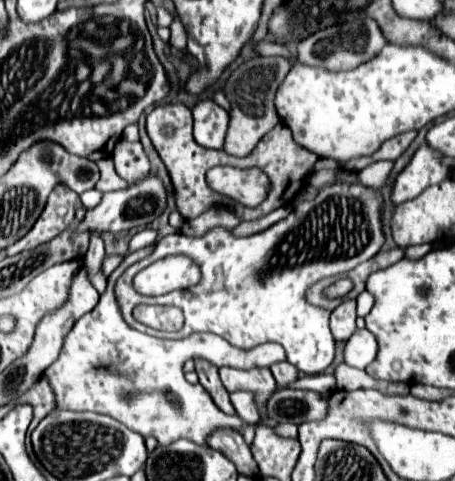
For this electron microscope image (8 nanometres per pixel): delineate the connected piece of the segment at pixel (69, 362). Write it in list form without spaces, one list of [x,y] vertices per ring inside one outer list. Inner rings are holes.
[[[108,277],[108,289],[102,293],[100,303],[96,305],[96,309],[94,309],[92,313],[86,313],[86,315],[84,315],[84,317],[72,327],[72,331],[64,337],[64,345],[62,345],[62,351],[60,351],[58,359],[56,359],[56,361],[44,371],[44,377],[46,377],[46,381],[50,383],[50,387],[52,387],[52,391],[54,391],[56,409],[68,409],[68,411],[94,411],[94,413],[110,415],[110,417],[118,419],[120,423],[124,423],[128,429],[140,433],[142,437],[154,437],[160,445],[170,445],[170,443],[174,443],[174,441],[178,441],[178,439],[190,439],[190,441],[194,441],[194,443],[198,443],[198,445],[206,445],[208,437],[210,437],[214,431],[218,431],[218,429],[234,429],[234,431],[242,431],[242,429],[244,429],[242,419],[240,419],[238,415],[226,415],[226,413],[222,413],[222,411],[214,405],[214,401],[212,401],[212,397],[206,393],[206,389],[202,389],[202,385],[192,385],[192,383],[188,383],[188,381],[184,379],[182,365],[184,365],[186,359],[202,357],[202,359],[208,359],[210,363],[216,363],[218,367],[224,367],[224,365],[240,367],[240,369],[250,369],[250,367],[270,367],[272,363],[286,361],[286,353],[284,353],[282,345],[278,345],[278,343],[266,343],[266,345],[258,345],[256,349],[242,351],[242,349],[234,349],[228,341],[222,341],[222,337],[218,337],[218,335],[214,335],[214,333],[192,333],[190,337],[184,337],[184,339],[178,339],[178,341],[164,341],[164,343],[160,343],[160,339],[156,339],[156,337],[150,337],[150,335],[144,335],[144,333],[138,333],[138,331],[130,329],[130,327],[124,323],[122,313],[116,313],[114,285],[116,285],[116,279],[114,279],[114,277]]]

